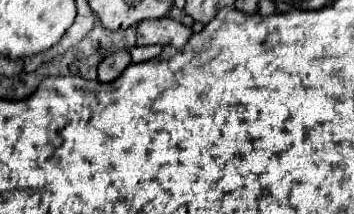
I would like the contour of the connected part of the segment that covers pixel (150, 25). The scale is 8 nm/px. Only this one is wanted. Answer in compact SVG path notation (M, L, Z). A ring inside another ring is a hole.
M170 17L160 19L144 19L138 25L138 43L136 45L172 45L182 49L192 37L192 29L174 21Z

